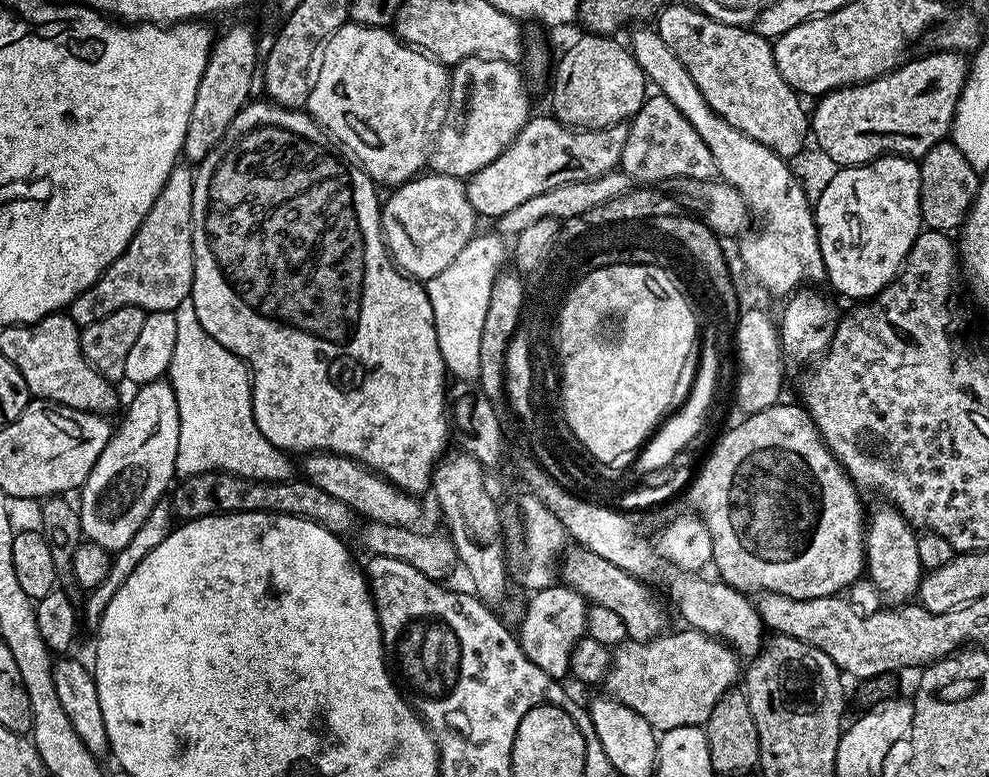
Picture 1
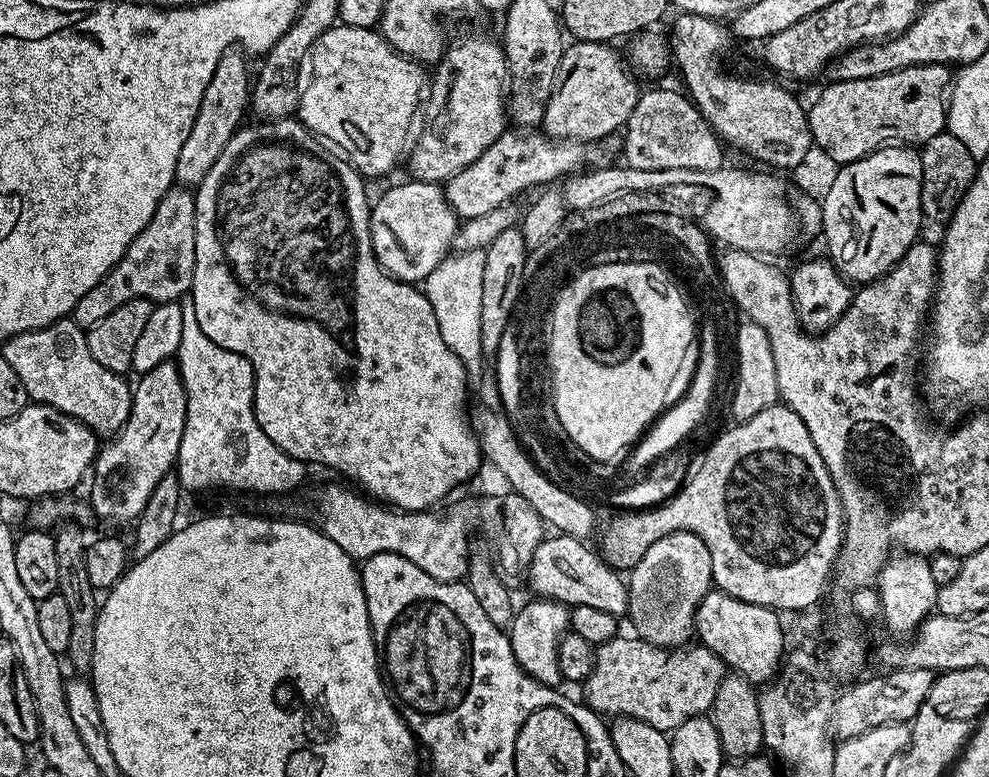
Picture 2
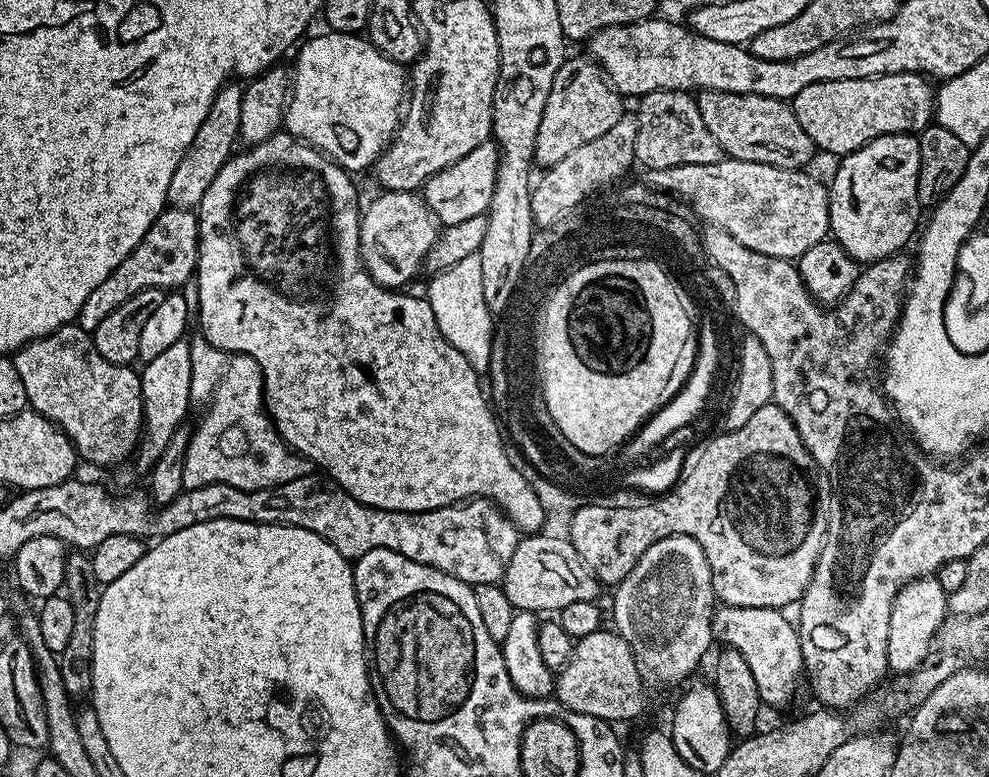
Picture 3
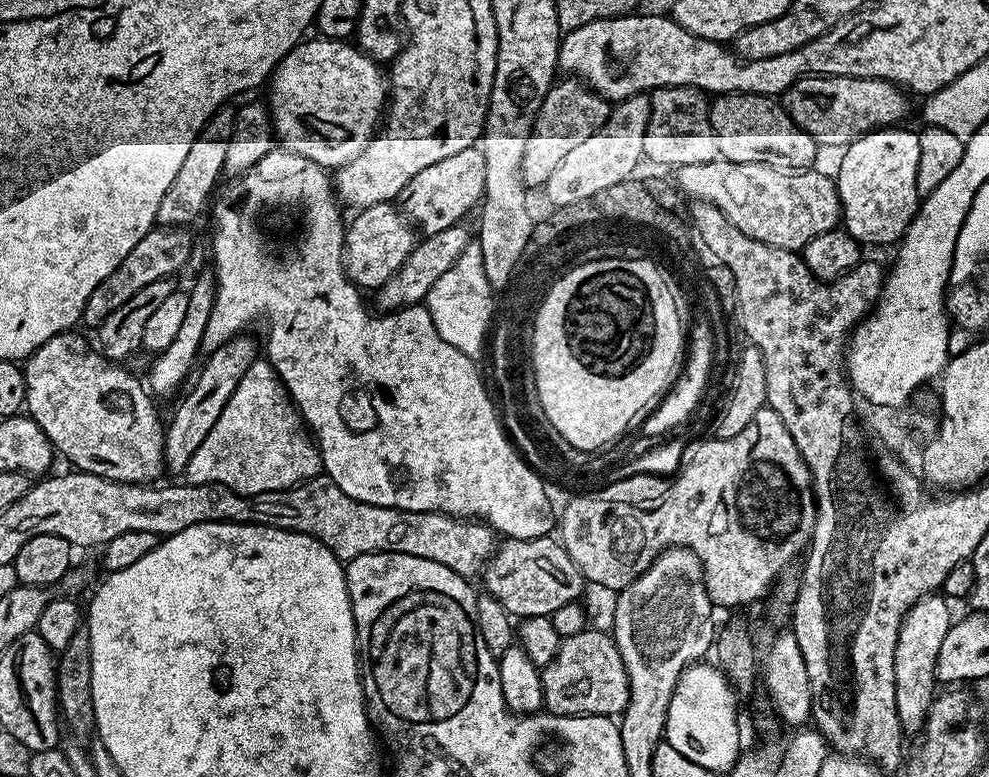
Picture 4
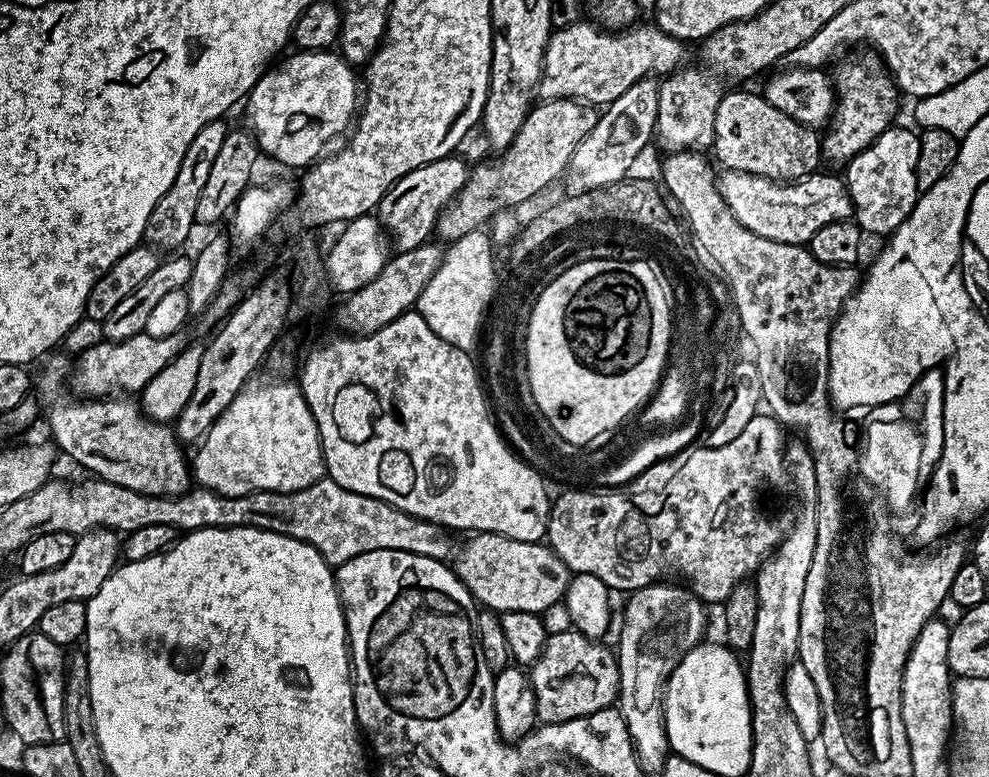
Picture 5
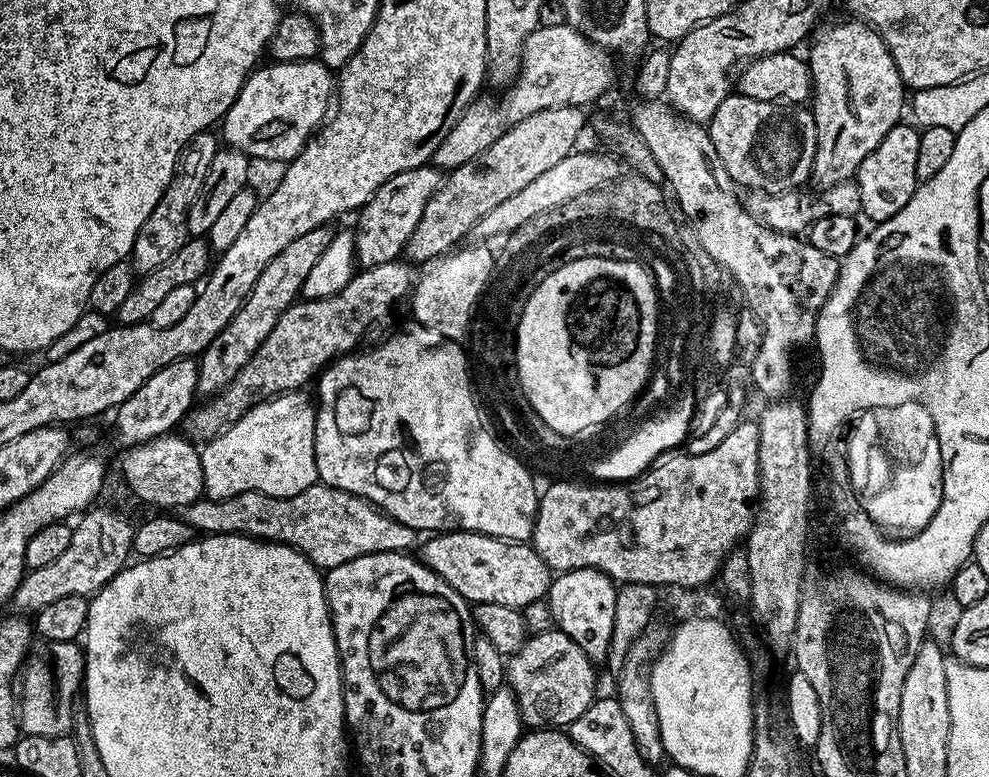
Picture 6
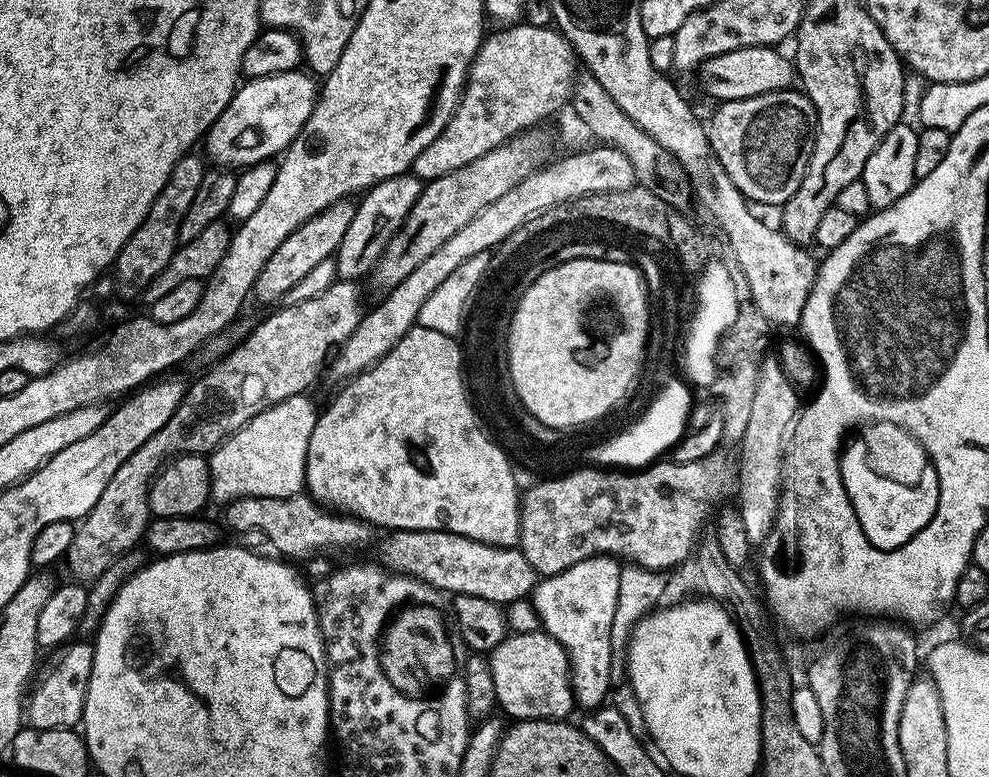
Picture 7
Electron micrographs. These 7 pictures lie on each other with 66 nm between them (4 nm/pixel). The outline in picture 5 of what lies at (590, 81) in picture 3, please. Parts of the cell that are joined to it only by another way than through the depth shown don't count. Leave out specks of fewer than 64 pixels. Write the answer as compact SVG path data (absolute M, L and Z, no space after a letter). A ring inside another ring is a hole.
M576 98L537 103L522 122L514 142L497 155L500 157L493 164L480 164L469 171L464 189L440 211L435 235L440 235L441 241L451 242L462 238L462 234L483 229L497 212L511 207L510 204L524 204L555 180L559 181L579 144L594 130L597 117L593 105Z

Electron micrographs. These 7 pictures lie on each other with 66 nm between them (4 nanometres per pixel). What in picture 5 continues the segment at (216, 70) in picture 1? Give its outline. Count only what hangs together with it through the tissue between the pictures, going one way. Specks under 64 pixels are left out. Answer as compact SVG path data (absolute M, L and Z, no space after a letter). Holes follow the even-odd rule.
M223 119L211 120L209 124L202 126L202 130L198 130L198 134L194 134L194 142L190 142L170 190L162 194L158 206L154 206L150 214L150 222L144 231L144 240L151 247L157 250L176 248L191 234L192 228L194 229L198 198L206 187L206 180L210 178L210 166L214 166L214 158L218 158L218 150L222 150L222 142L230 131L229 125L226 126L224 123Z

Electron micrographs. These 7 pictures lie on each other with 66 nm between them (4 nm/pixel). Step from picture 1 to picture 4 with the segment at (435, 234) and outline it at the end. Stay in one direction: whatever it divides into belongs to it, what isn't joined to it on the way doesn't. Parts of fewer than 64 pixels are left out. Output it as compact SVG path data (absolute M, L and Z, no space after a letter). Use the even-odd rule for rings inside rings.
M391 203L363 208L355 216L345 229L345 272L358 288L372 292L383 286L408 260L416 245L415 231L408 218Z

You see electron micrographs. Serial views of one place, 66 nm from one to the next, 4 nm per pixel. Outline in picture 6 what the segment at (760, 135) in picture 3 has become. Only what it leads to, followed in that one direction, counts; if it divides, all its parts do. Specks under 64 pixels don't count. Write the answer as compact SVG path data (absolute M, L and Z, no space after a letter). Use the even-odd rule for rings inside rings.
M729 94L706 127L726 173L741 189L784 193L809 183L816 157L816 119L807 107Z

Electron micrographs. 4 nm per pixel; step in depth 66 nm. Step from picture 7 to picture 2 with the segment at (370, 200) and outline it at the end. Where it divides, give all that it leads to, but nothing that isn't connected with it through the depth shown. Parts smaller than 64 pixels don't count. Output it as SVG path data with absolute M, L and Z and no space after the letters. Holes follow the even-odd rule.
M505 130L470 166L458 170L452 180L447 181L446 195L450 207L464 220L478 218L489 210L515 201L519 192L535 184L548 184L559 176L571 177L585 167L583 143L575 140L554 140L540 130Z

